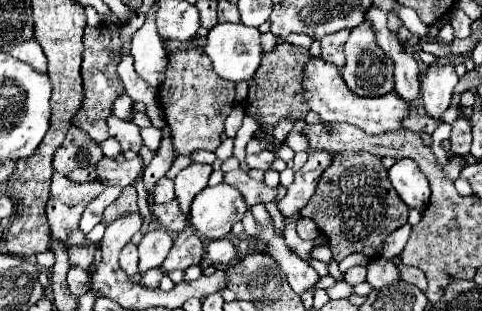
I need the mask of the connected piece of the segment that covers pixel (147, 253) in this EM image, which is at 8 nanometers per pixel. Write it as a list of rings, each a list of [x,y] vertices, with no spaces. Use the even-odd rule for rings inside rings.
[[[164,229],[148,231],[138,245],[140,275],[144,275],[148,269],[160,267],[168,255],[168,251],[172,249],[172,245],[174,245],[174,239],[168,235],[168,231],[164,231]]]

